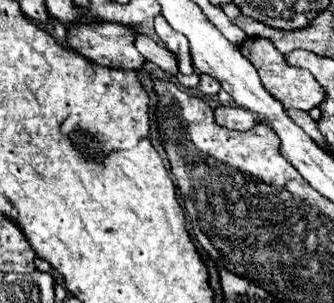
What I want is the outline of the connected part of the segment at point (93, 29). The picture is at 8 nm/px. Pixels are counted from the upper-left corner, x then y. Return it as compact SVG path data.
M81 22L67 30L69 46L73 46L85 58L99 66L121 70L141 70L145 64L143 56L139 56L139 50L135 48L135 36L137 36L135 30L117 22Z

